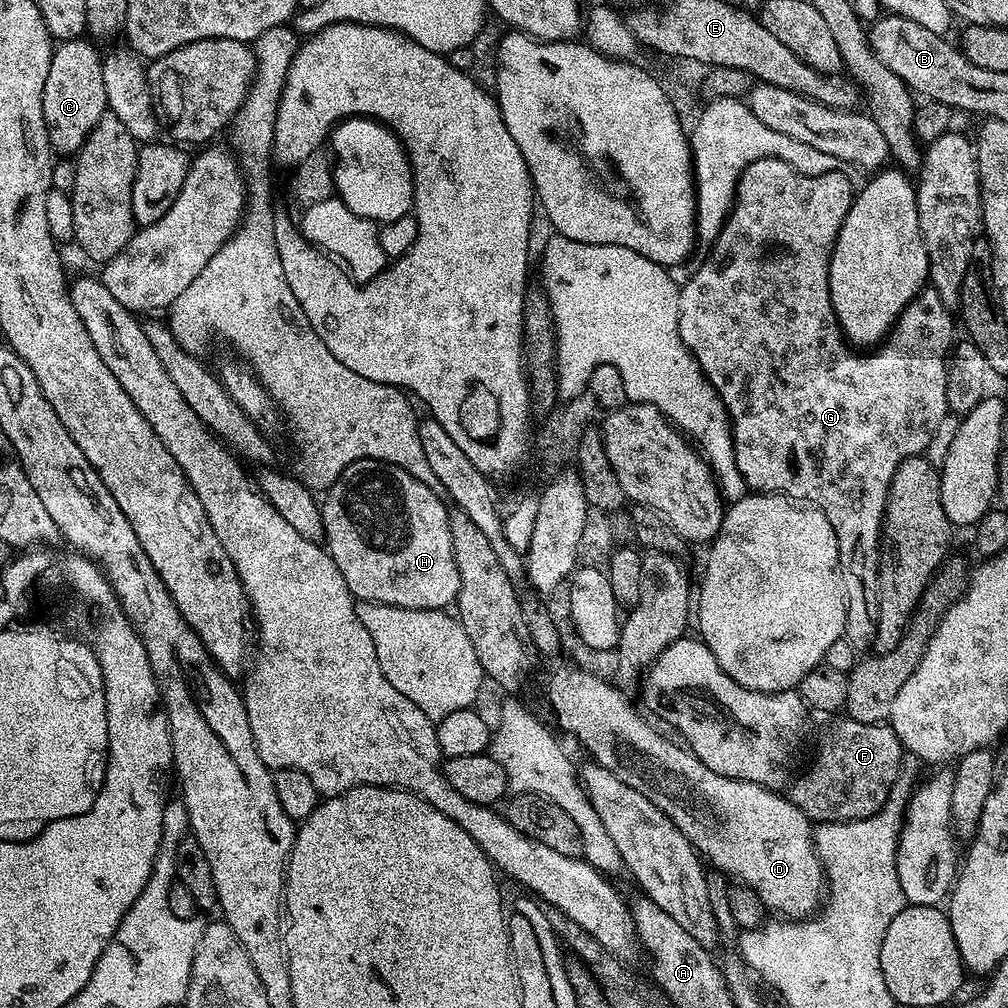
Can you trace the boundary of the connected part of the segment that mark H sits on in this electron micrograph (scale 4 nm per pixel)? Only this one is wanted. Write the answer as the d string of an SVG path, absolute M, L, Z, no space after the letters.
M383 460L350 462L350 466L346 466L346 470L342 470L338 479L323 493L320 504L323 543L353 597L360 602L369 600L410 610L444 610L455 605L460 592L460 574L450 538L449 515L449 505L436 496L434 490L406 474L406 470Z

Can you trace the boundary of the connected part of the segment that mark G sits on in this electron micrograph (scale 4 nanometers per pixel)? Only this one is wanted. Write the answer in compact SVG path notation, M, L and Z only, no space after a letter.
M778 159L755 160L753 164L746 166L746 170L741 172L740 180L736 183L736 199L732 211L728 213L728 219L725 220L714 246L705 255L708 257L705 258L704 265L701 268L697 267L692 277L680 288L678 330L689 354L704 373L704 377L712 383L712 388L728 412L728 418L732 422L734 458L738 466L738 474L742 474L746 486L756 494L799 498L805 505L817 508L819 512L826 514L826 522L834 526L840 555L840 582L844 586L844 601L846 602L843 639L848 640L850 646L854 646L857 650L864 650L864 648L868 650L874 642L874 634L878 634L880 525L884 523L890 482L894 478L894 470L898 470L903 460L921 455L927 449L934 430L938 430L938 422L942 422L942 418L949 415L946 402L946 378L948 377L950 349L954 344L954 339L952 340L954 316L938 298L936 291L928 286L910 301L892 331L888 333L886 342L881 343L875 351L871 354L857 354L849 347L832 309L828 285L828 267L832 261L832 251L842 222L854 199L854 187L852 188L851 182L843 176L842 172L837 170L821 176L807 176Z

